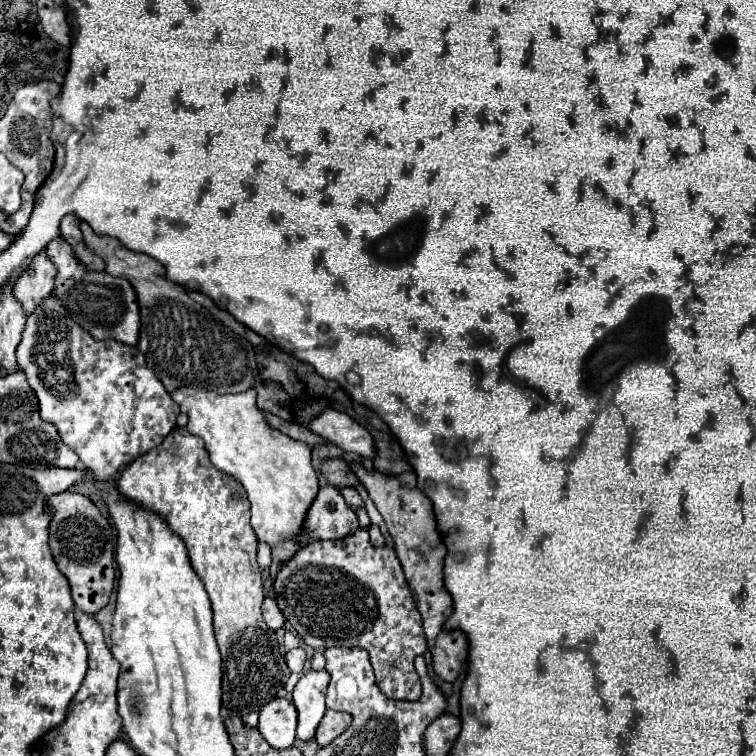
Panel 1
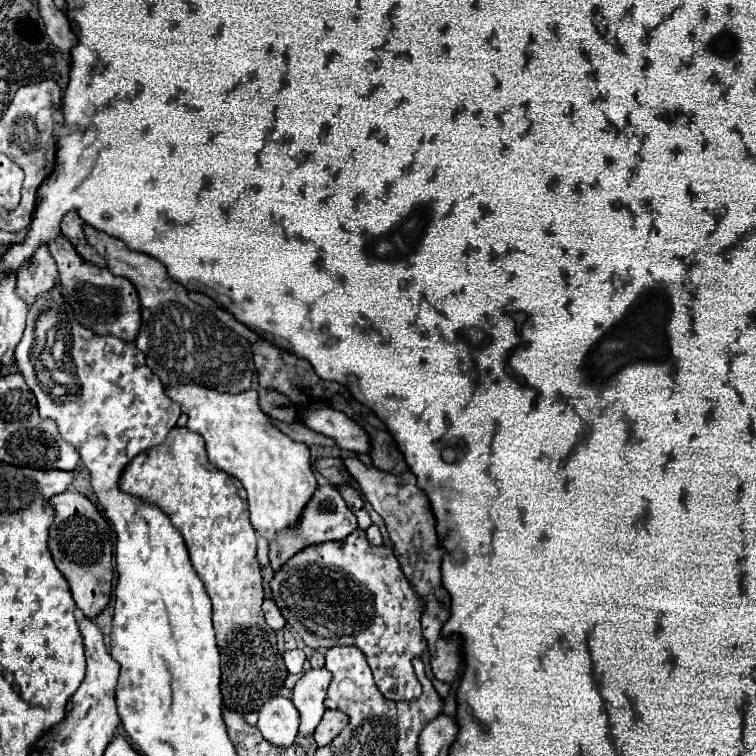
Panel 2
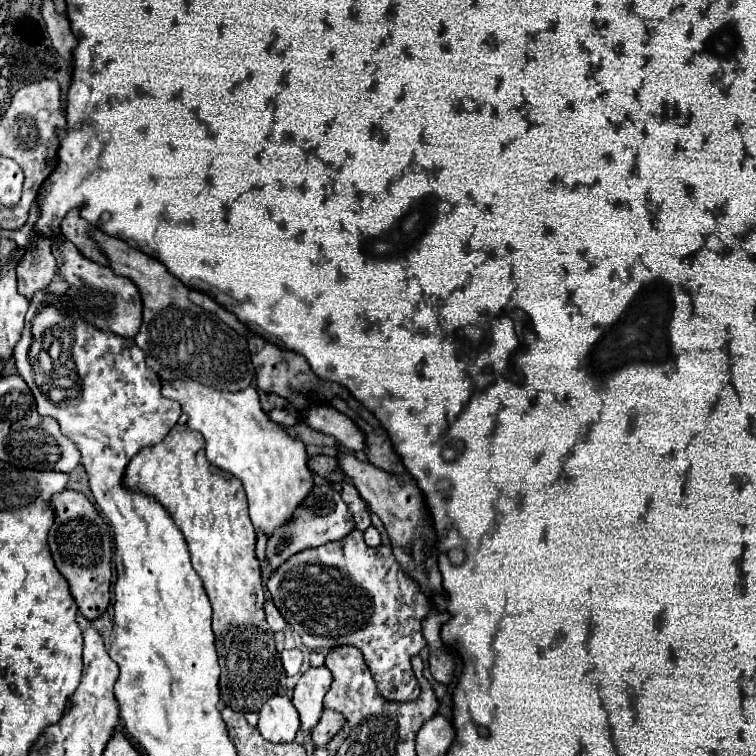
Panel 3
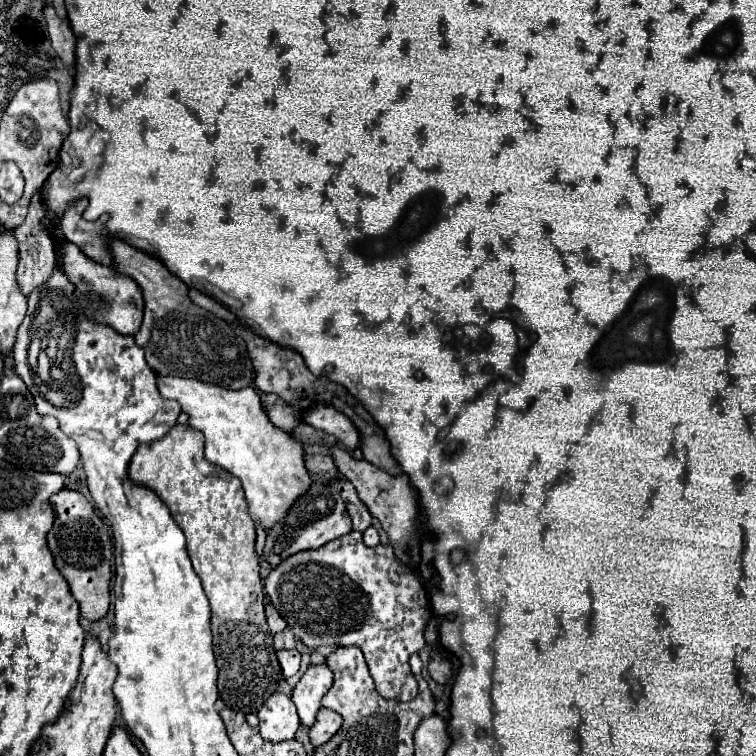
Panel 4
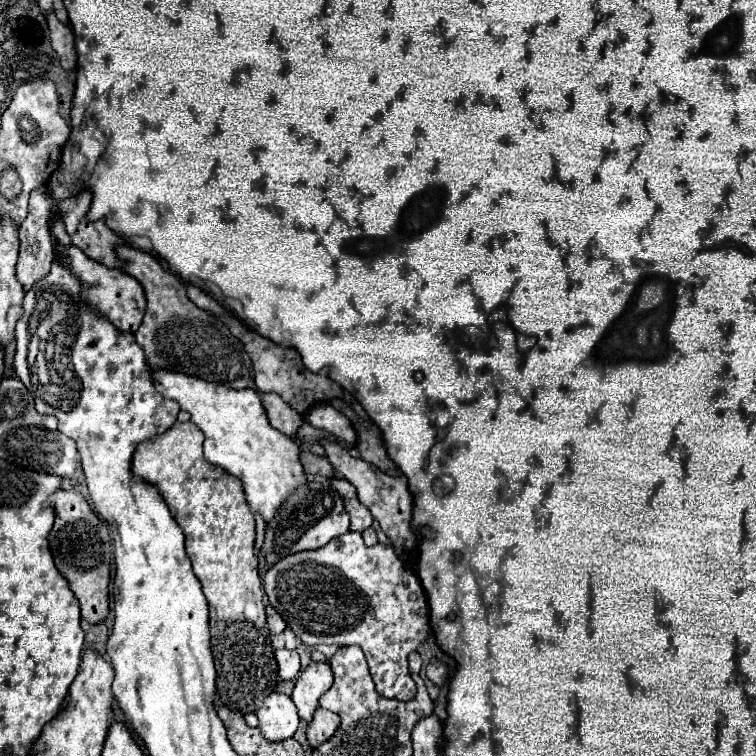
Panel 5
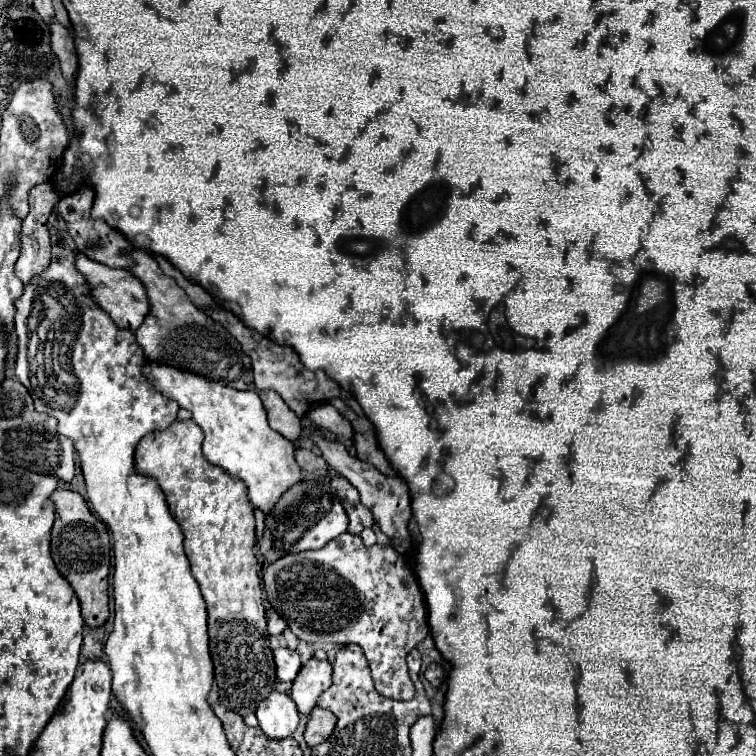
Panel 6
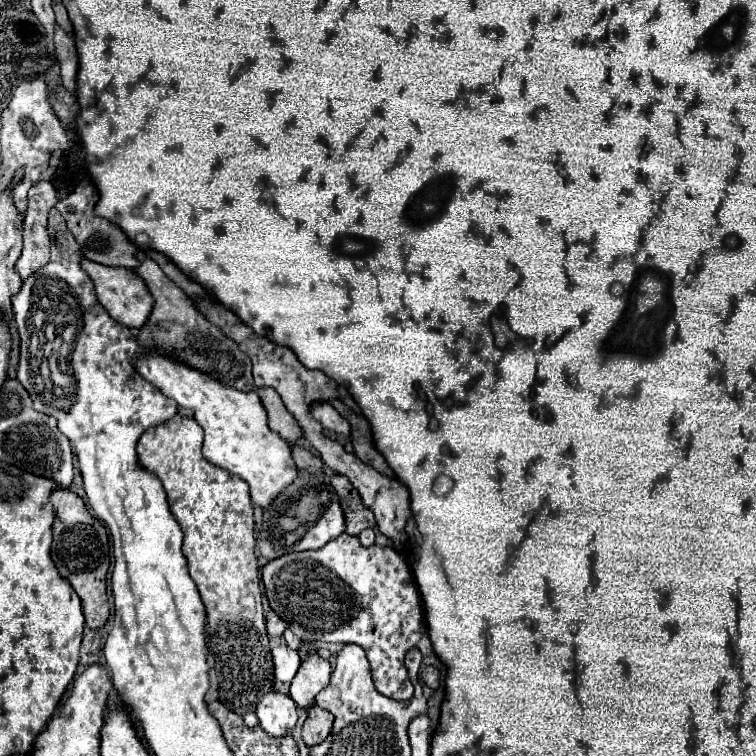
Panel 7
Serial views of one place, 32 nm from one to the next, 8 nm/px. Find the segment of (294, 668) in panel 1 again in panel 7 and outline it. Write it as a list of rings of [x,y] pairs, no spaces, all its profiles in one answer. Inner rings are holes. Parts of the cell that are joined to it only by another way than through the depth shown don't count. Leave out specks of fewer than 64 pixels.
[[[278,646],[272,650],[272,662],[274,662],[274,678],[280,682],[292,682],[300,666],[300,656],[296,650],[288,646]]]

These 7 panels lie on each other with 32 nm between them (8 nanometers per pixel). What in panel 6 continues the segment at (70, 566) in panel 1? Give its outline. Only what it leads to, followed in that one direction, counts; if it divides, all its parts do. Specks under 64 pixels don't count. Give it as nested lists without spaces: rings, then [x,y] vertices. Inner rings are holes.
[[[56,490],[50,496],[56,508],[52,526],[52,560],[58,572],[70,582],[82,604],[84,622],[90,628],[104,626],[108,620],[108,570],[110,570],[110,536],[106,524],[94,516],[86,500],[72,490]]]

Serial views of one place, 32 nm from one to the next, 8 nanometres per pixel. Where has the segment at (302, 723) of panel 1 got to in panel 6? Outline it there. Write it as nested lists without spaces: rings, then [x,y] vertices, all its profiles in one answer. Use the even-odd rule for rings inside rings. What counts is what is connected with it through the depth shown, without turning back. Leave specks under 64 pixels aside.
[[[314,656],[302,664],[298,676],[292,682],[290,696],[302,714],[310,714],[316,706],[318,696],[332,684],[332,666],[326,660],[316,660]]]

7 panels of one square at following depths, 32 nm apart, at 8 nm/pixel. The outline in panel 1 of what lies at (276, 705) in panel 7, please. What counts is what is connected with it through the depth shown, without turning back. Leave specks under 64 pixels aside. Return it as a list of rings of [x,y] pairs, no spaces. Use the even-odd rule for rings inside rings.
[[[274,698],[260,710],[258,730],[274,748],[290,748],[296,738],[298,712],[286,698]]]

